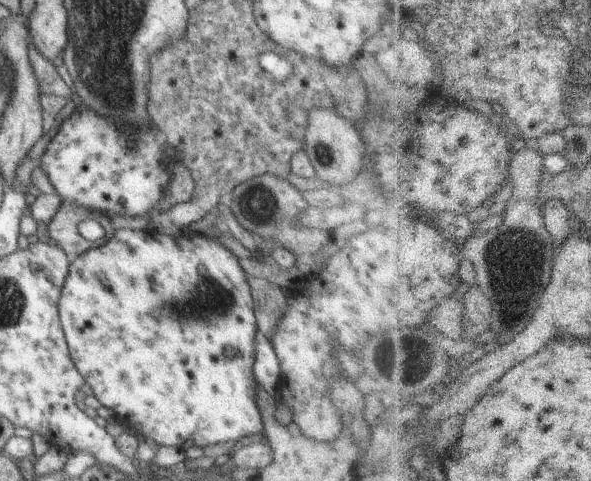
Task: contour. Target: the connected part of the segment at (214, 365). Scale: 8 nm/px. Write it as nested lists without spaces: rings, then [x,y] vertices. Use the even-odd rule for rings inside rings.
[[[119,229],[112,238],[101,247],[82,252],[72,257],[69,262],[69,272],[64,282],[59,299],[59,320],[64,330],[65,340],[70,357],[79,371],[92,388],[93,395],[102,406],[112,409],[118,419],[125,424],[136,427],[141,436],[151,438],[158,445],[178,447],[186,451],[189,447],[208,447],[226,441],[249,441],[256,439],[263,429],[261,415],[256,406],[257,384],[253,377],[255,358],[255,335],[258,331],[254,315],[254,300],[248,278],[240,266],[240,260],[220,240],[205,237],[192,231],[183,231],[174,236],[162,233],[144,233],[140,230]],[[156,277],[160,287],[166,287],[166,293],[156,295]],[[229,345],[236,349],[236,357],[224,357],[224,347]]]

